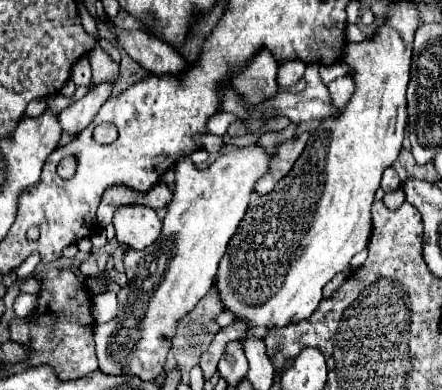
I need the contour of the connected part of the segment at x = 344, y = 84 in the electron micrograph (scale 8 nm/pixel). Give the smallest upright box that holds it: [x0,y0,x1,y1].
[328,75,354,109]

